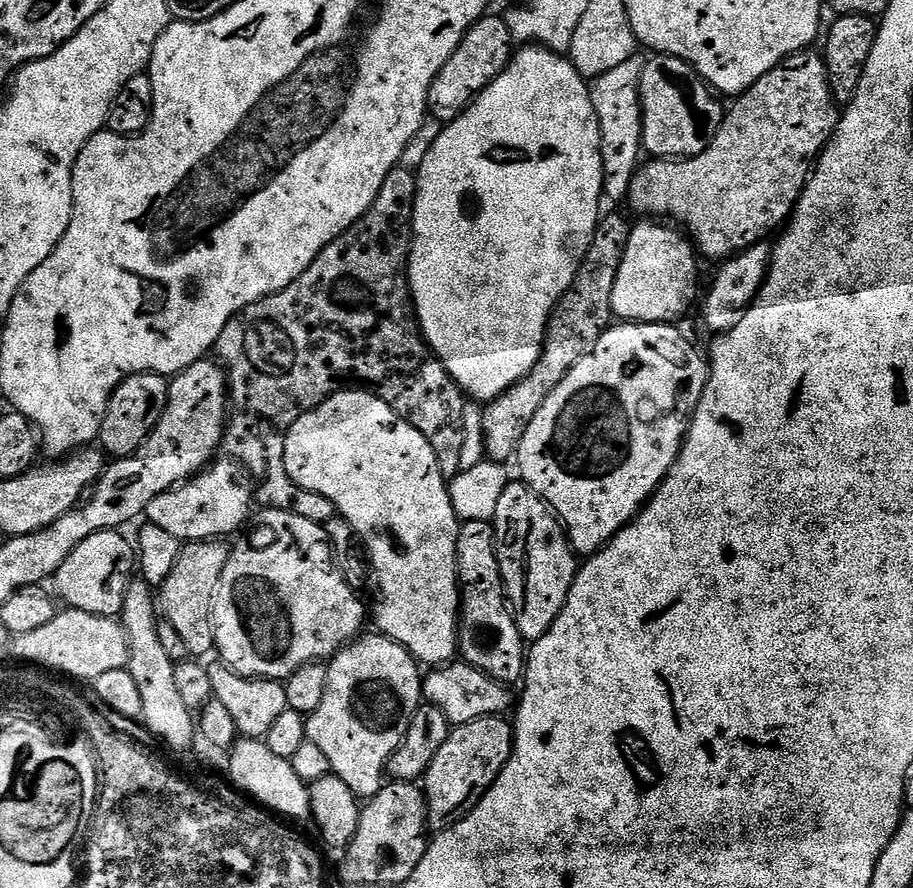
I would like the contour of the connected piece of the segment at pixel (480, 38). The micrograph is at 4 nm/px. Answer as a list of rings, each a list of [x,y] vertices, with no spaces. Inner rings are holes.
[[[485,14],[472,25],[472,28],[462,38],[458,50],[450,54],[450,62],[438,70],[438,78],[428,91],[428,116],[439,120],[441,125],[449,124],[458,118],[470,105],[506,70],[514,55],[514,41],[510,34],[510,26],[506,26],[503,15]]]

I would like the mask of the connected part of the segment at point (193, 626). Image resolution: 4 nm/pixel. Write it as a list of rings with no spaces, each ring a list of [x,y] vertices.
[[[223,539],[193,540],[185,543],[178,554],[178,562],[174,562],[174,570],[170,570],[170,578],[159,585],[158,608],[163,619],[178,630],[182,642],[186,642],[189,657],[204,658],[216,647],[214,626],[212,625],[212,607],[216,601],[216,591],[222,578],[222,570],[226,570],[226,562],[230,548]]]

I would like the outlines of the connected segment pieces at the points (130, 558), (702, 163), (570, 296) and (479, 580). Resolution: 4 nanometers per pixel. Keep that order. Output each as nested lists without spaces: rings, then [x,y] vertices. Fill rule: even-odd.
[[[109,530],[90,534],[62,562],[54,577],[55,591],[59,599],[65,600],[68,608],[77,608],[86,614],[119,617],[124,610],[124,599],[128,585],[134,579],[138,568],[138,553],[131,539],[124,537],[120,530]]]
[[[805,50],[788,57],[777,68],[770,70],[762,78],[758,78],[758,82],[754,82],[754,86],[750,86],[750,90],[746,90],[740,96],[735,97],[731,101],[732,108],[730,104],[730,107],[725,111],[724,121],[720,124],[718,134],[714,134],[710,146],[706,150],[702,150],[702,154],[689,156],[682,160],[652,158],[641,163],[639,170],[634,174],[634,182],[630,182],[630,190],[626,201],[627,207],[632,207],[640,215],[640,218],[668,218],[664,216],[673,216],[676,220],[684,220],[684,224],[682,223],[683,231],[690,237],[693,245],[698,249],[699,255],[701,257],[709,256],[710,259],[716,260],[715,262],[723,261],[729,256],[736,255],[737,252],[744,252],[754,244],[767,241],[769,239],[767,236],[772,231],[775,233],[791,217],[792,210],[796,207],[802,190],[808,184],[808,178],[812,175],[816,161],[820,159],[821,152],[828,145],[829,140],[832,139],[836,129],[838,105],[828,85],[828,75],[826,74],[823,55],[816,53],[815,56],[814,53],[815,51]]]
[[[605,211],[600,223],[594,230],[594,238],[590,238],[590,250],[586,258],[578,266],[578,274],[574,282],[562,294],[556,303],[552,315],[548,317],[548,333],[544,336],[544,349],[540,352],[538,362],[514,386],[505,390],[497,400],[491,401],[484,412],[484,448],[487,459],[497,462],[508,462],[515,457],[518,446],[522,442],[522,434],[526,434],[526,426],[534,422],[534,414],[542,410],[542,402],[550,398],[554,386],[566,378],[566,374],[594,346],[598,346],[598,338],[611,328],[614,323],[612,299],[614,298],[614,282],[618,282],[618,266],[622,266],[622,258],[626,246],[630,242],[630,234],[634,227],[620,212]]]
[[[466,520],[461,523],[456,570],[462,585],[460,625],[456,627],[459,659],[502,685],[519,685],[526,667],[526,642],[522,634],[518,634],[516,620],[508,606],[504,577],[500,575],[496,557],[496,530],[489,521]]]

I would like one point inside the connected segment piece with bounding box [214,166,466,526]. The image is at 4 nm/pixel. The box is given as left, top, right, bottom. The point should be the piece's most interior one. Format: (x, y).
(348, 322)

